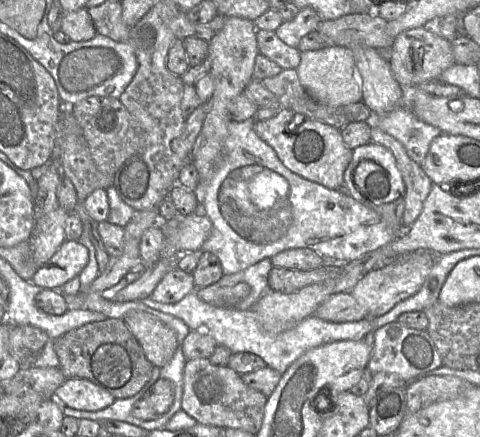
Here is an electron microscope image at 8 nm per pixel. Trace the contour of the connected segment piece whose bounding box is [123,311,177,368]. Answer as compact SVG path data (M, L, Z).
M129 311L123 321L153 366L162 368L172 359L177 349L177 335L171 327L141 311Z

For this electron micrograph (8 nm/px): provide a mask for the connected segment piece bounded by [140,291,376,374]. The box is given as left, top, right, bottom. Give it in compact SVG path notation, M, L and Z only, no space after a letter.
M192 291L181 301L174 304L157 302L151 297L140 301L152 309L181 319L190 330L198 330L209 334L217 345L227 347L232 354L249 352L258 355L268 367L281 374L284 374L293 362L313 348L336 341L361 340L366 334L373 333L376 329L371 318L368 317L358 321L336 323L312 315L287 330L267 332L252 309L241 311L234 308L213 306L202 301L196 291Z

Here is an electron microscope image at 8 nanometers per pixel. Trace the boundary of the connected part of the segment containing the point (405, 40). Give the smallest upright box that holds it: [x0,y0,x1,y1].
[389,27,455,87]

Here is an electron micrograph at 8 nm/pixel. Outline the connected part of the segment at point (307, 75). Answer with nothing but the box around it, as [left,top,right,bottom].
[297,45,362,107]

